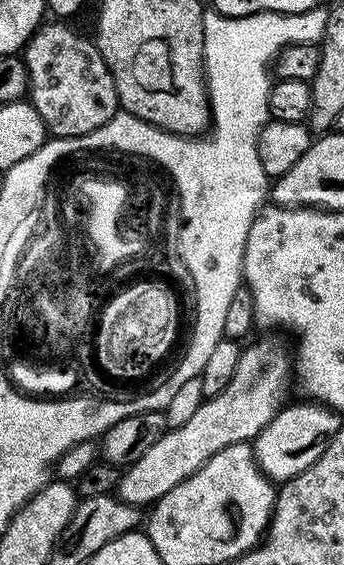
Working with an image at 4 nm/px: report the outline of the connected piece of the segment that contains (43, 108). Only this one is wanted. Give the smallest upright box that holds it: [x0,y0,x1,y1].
[24,22,120,138]

